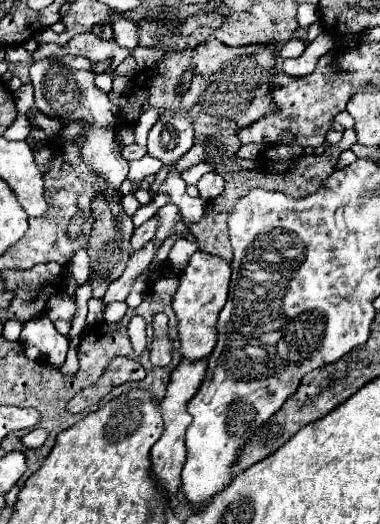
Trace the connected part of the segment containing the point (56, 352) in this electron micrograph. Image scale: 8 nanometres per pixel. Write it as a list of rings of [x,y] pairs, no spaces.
[[[37,317],[31,319],[23,325],[23,331],[19,335],[19,341],[23,345],[33,345],[37,347],[41,353],[47,355],[47,361],[53,367],[61,367],[65,363],[65,355],[67,355],[67,339],[55,329],[55,325],[51,323],[49,317]]]

